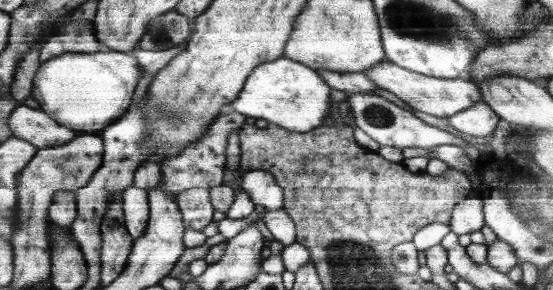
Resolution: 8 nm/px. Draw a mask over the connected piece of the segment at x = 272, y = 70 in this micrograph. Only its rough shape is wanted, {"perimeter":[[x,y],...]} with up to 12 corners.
{"perimeter":[[283,55],[259,65],[228,110],[305,133],[328,82]]}

